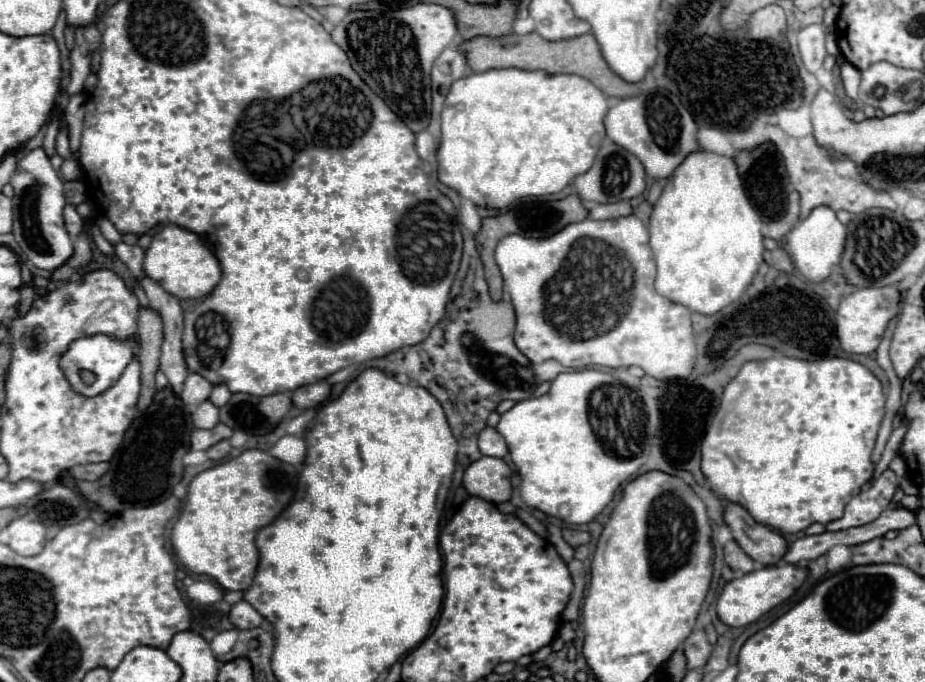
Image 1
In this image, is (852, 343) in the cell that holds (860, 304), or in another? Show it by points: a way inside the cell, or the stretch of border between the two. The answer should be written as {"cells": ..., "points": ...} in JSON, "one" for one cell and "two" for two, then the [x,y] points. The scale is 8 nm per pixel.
{"cells":"one","points":[[858,314],[849,340]]}

